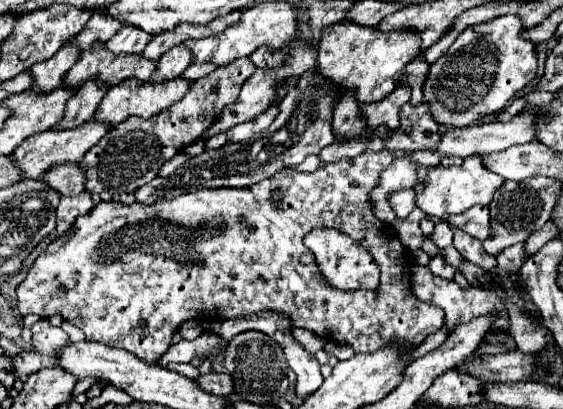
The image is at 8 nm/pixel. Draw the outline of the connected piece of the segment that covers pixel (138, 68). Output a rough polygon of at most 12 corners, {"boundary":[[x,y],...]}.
{"boundary":[[98,44],[62,78],[78,90],[88,80],[104,86],[134,78],[148,82],[156,62],[108,52]]}

